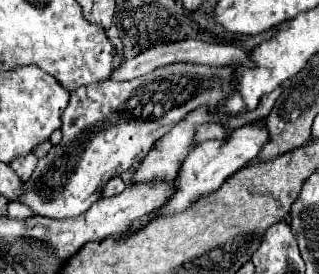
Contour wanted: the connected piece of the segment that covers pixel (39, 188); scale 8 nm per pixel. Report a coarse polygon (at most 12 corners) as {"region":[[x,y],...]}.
{"region":[[169,64],[71,92],[61,142],[17,202],[73,218],[189,110],[229,66]]}

